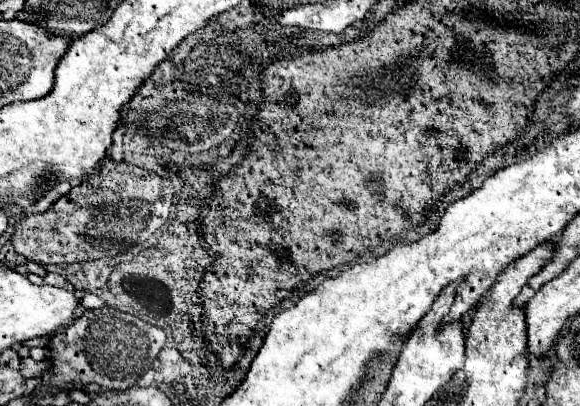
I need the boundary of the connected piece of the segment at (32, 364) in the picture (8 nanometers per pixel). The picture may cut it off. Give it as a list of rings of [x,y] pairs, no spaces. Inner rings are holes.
[[[28,356],[28,358],[22,358],[20,372],[22,372],[22,376],[24,376],[24,378],[42,376],[46,370],[48,370],[48,362],[36,362],[36,360],[32,360],[30,356]]]

